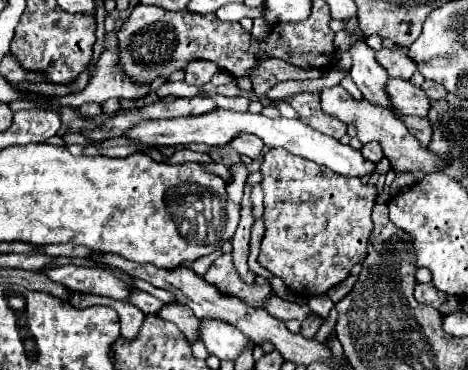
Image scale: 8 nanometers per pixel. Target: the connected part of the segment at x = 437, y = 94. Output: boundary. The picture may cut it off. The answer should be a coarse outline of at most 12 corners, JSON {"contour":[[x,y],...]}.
{"contour":[[424,80],[424,90],[432,100],[442,100],[448,94],[440,84]]}

